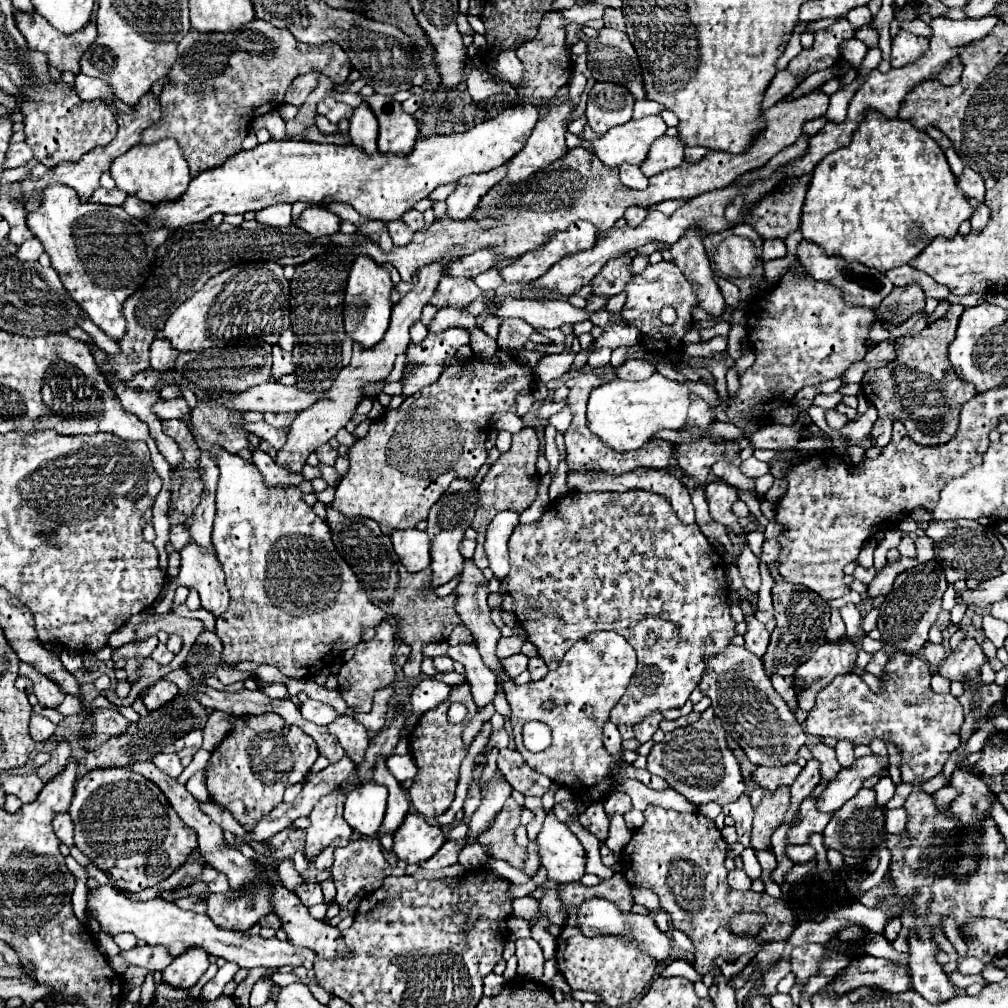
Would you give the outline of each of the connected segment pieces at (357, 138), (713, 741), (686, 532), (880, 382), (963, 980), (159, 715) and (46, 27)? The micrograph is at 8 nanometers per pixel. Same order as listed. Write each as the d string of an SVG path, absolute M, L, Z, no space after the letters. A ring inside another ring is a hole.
M360 104L352 118L350 118L350 140L354 146L358 146L362 152L366 152L368 156L376 154L376 138L378 138L378 122L376 116L372 114L372 110L368 108L368 104Z
M712 708L702 712L698 722L688 724L686 728L672 730L664 738L668 740L654 744L654 748L648 754L648 772L662 776L670 788L680 792L686 800L694 802L696 806L708 802L724 806L738 800L738 796L744 792L740 764L734 752L728 748L726 730L714 716ZM694 748L700 748L700 754L696 754Z
M570 492L554 500L538 522L518 524L508 546L516 618L550 670L556 668L556 652L568 652L574 642L596 630L614 630L636 650L638 668L626 694L612 708L616 726L634 726L648 712L682 706L700 682L704 656L722 652L736 636L722 558L696 524L680 522L670 504L652 492Z
M952 304L944 318L936 320L920 334L896 338L896 358L888 362L888 366L872 370L862 378L862 394L878 410L878 420L872 428L872 438L876 446L886 446L886 430L896 418L904 422L916 444L942 444L956 434L960 406L978 394L972 384L956 376L948 360L948 346L954 340L958 320L964 310L966 308L960 304Z
M952 972L950 980L954 982L954 986L956 986L956 988L968 988L970 984L976 984L976 982L984 984L984 986L988 984L988 982L984 980L984 976L980 976L980 974L974 974L974 976L962 976L960 972Z
M180 692L176 698L172 698L162 708L152 710L146 716L140 716L138 722L130 722L124 734L110 736L102 746L88 752L84 768L88 772L102 770L102 768L128 768L134 762L152 760L156 754L162 752L164 746L174 744L186 732L206 728L208 722L210 722L210 710L206 706L202 706L194 696Z
M38 12L34 14L16 14L16 26L24 34L28 46L36 52L48 56L48 66L58 68L60 72L80 74L80 58L84 50L96 40L96 24L88 24L72 36L58 32L48 24Z

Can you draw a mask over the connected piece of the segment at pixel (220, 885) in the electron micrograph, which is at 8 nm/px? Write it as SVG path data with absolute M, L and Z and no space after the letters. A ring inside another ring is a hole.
M219 872L215 881L208 883L208 888L212 893L226 894L230 891L228 879L224 873Z

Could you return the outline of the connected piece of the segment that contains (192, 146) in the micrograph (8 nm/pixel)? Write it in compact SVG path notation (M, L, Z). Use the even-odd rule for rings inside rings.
M252 20L244 28L228 34L198 34L196 30L190 30L178 44L178 60L174 62L168 74L168 82L164 84L164 90L160 94L162 118L142 132L140 144L174 138L184 152L184 158L188 160L192 178L196 178L200 172L218 168L230 156L238 154L242 140L248 134L250 122L262 114L278 110L292 80L300 74L316 70L330 76L336 84L344 84L350 74L350 62L344 50L334 42L326 42L320 46L302 44L288 30L280 30L264 20Z

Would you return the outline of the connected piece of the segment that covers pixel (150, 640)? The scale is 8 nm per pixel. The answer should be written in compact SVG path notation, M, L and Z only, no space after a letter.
M148 636L146 640L132 640L132 642L116 648L112 654L112 660L128 662L132 658L148 658L156 646L158 646L158 636Z

